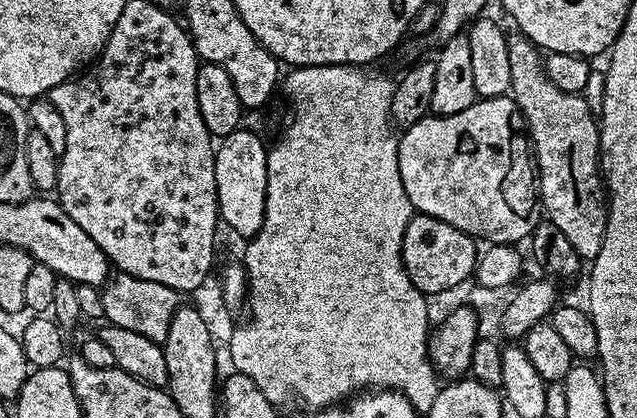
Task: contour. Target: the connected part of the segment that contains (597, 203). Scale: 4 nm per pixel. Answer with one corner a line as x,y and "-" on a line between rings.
513,34
509,36
509,57
511,58
511,95
515,103
519,106
519,110
525,119
525,127
529,134
531,147
533,150
533,159
535,161
535,171
539,177
539,204
543,209
544,215
555,226
559,226
560,232
566,236
567,242
571,242
571,247
575,249
575,254
581,256
582,261
591,262
599,254
599,250
603,250
603,238
607,230
607,222
609,221
609,206
607,203
607,189
603,183
603,173
601,170
601,130
599,127
598,117
589,109
589,104
584,99
584,95
575,92
564,92
555,86
555,82
551,82
551,78
547,78
545,73
545,65
543,63
542,53
536,44
532,44
526,36

